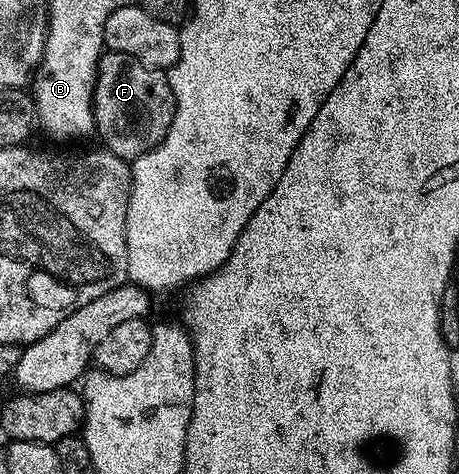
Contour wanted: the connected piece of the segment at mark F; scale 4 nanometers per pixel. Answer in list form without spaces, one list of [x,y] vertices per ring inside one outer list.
[[[105,50],[96,70],[92,108],[96,118],[95,134],[105,148],[117,157],[131,161],[154,149],[166,137],[176,112],[172,84],[163,70],[148,67],[117,51]]]

